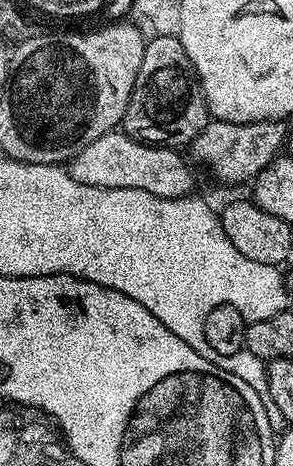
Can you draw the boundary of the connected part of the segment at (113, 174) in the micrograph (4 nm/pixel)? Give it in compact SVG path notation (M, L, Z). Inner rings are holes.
M115 129L96 137L96 141L84 145L82 151L77 151L73 159L69 160L68 170L73 179L84 185L108 189L144 189L161 199L178 199L195 190L195 168L183 155L161 145L139 143L125 131Z

